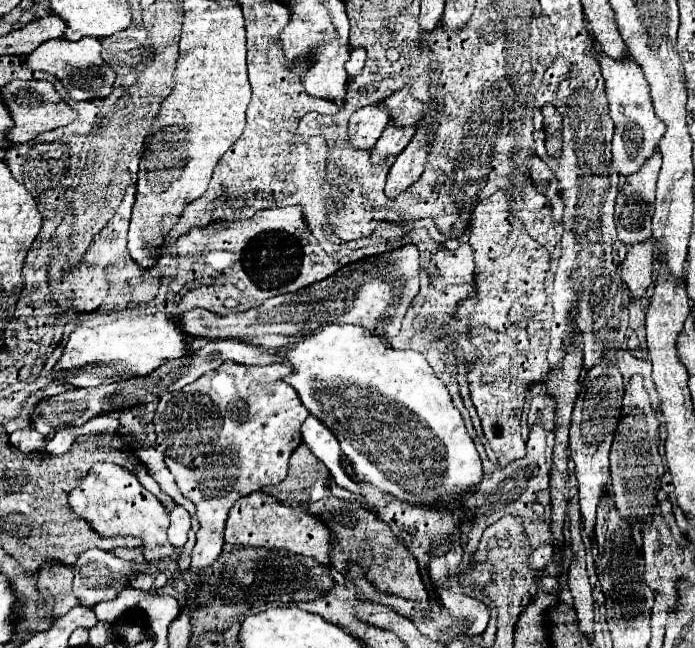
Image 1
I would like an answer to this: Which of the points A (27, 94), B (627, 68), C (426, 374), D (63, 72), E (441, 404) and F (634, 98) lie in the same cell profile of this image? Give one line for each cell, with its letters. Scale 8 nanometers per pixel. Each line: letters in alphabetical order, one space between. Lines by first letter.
A
B F
C E
D

